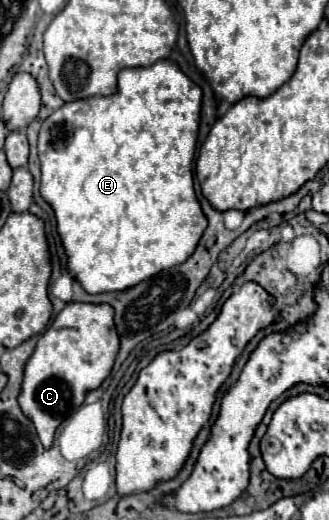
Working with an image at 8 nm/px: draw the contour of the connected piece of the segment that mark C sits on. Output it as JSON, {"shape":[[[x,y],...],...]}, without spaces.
{"shape":[[[67,303],[51,327],[39,337],[33,355],[25,365],[19,405],[31,417],[45,447],[51,447],[59,423],[75,411],[91,389],[97,389],[111,373],[119,351],[119,335],[113,323],[113,307],[107,303]]]}

